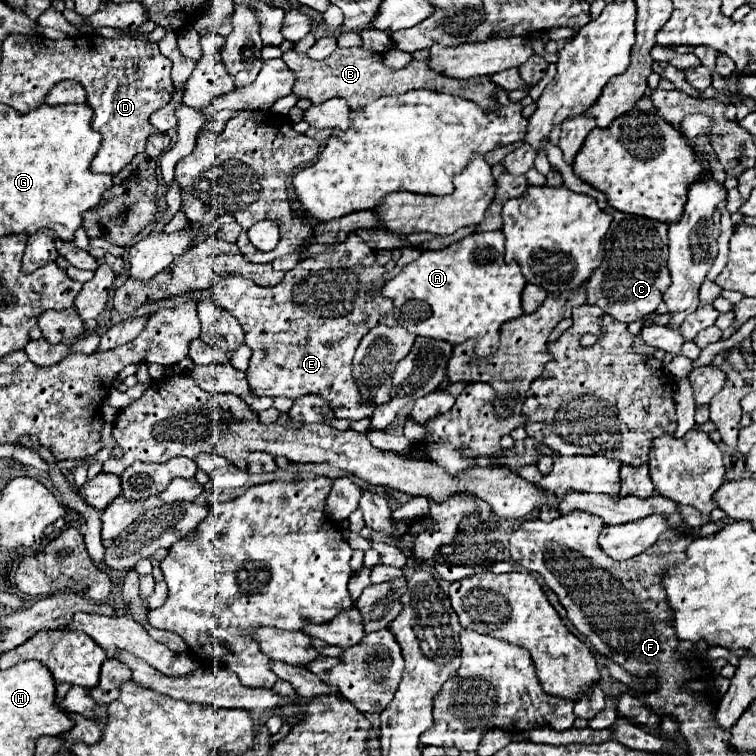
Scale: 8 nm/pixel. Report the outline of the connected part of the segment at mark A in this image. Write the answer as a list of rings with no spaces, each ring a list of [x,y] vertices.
[[[473,232],[461,242],[445,246],[441,250],[423,250],[421,256],[407,264],[393,280],[383,286],[383,296],[391,298],[395,304],[397,322],[415,336],[447,340],[451,344],[461,344],[469,338],[475,340],[475,350],[479,356],[487,356],[499,348],[499,328],[503,322],[523,314],[521,292],[525,278],[519,264],[505,264],[503,254],[503,232]]]

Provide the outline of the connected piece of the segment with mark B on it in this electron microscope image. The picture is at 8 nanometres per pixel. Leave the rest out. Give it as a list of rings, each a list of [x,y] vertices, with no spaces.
[[[337,48],[325,60],[313,60],[303,52],[289,50],[283,54],[283,60],[297,74],[297,82],[293,86],[293,92],[299,98],[309,98],[313,104],[323,104],[329,98],[341,96],[347,100],[351,110],[357,110],[359,106],[365,106],[365,104],[377,100],[379,96],[401,94],[407,90],[423,88],[423,90],[449,92],[453,96],[467,98],[481,108],[497,108],[497,100],[493,96],[495,96],[499,86],[491,80],[491,76],[477,76],[477,78],[467,78],[467,80],[441,76],[433,68],[429,68],[429,60],[411,60],[405,68],[393,70],[383,62],[381,54],[369,52],[365,48]]]

